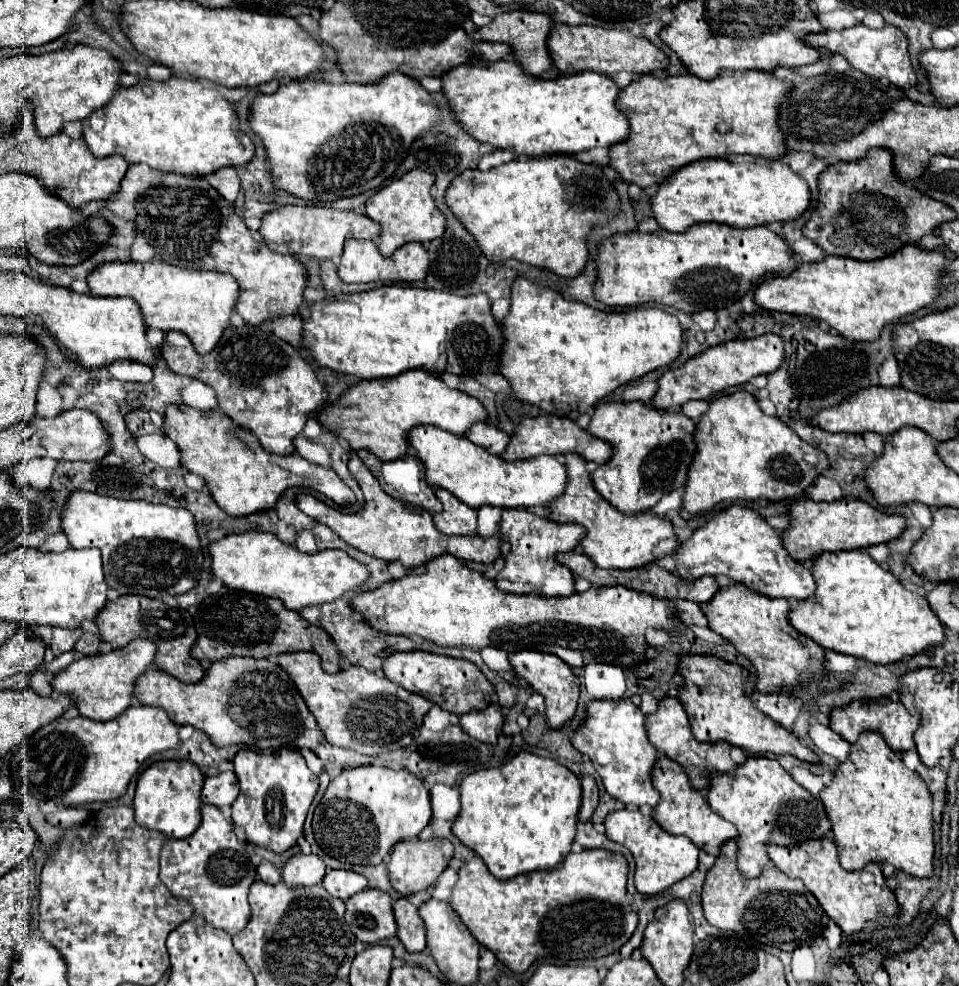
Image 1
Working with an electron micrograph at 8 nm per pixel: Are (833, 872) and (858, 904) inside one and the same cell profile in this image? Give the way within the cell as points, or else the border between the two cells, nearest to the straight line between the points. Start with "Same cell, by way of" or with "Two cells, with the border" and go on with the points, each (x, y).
Same cell, by way of (842, 888)

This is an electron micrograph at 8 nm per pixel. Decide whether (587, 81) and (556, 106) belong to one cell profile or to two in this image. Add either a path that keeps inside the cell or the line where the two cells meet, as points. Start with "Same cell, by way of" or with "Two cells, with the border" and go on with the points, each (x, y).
Same cell, by way of (578, 90)

